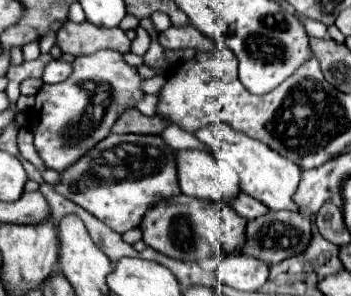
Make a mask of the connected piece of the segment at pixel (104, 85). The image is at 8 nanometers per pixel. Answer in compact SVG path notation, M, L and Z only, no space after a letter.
M103 49L95 55L75 59L73 73L65 81L43 85L35 95L29 125L35 135L35 149L45 165L63 173L87 155L111 133L115 119L123 111L137 107L145 95L141 89L143 81L145 79L139 75L137 67L129 65L119 51Z

